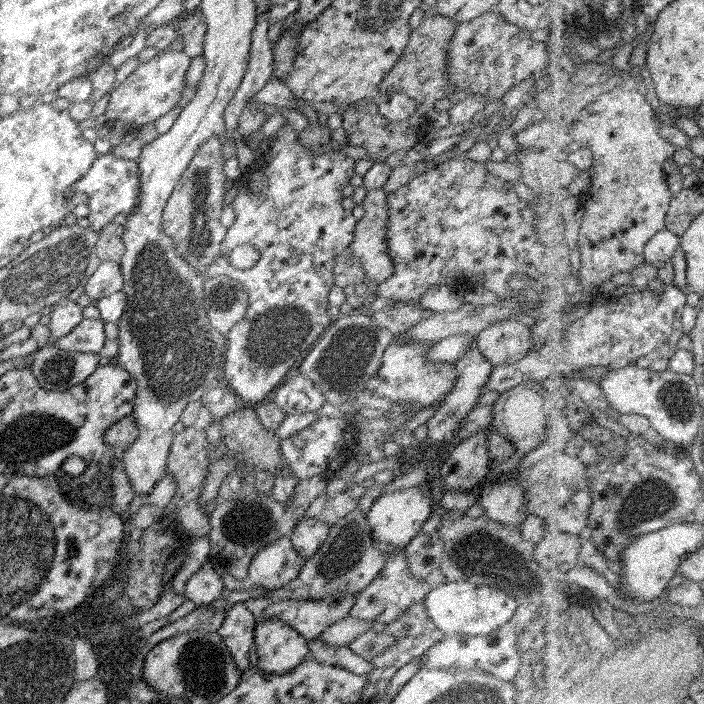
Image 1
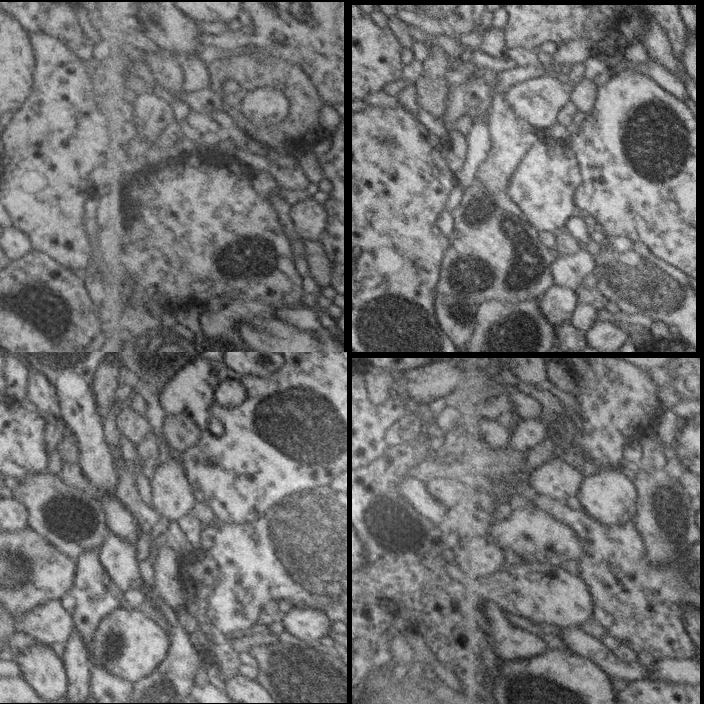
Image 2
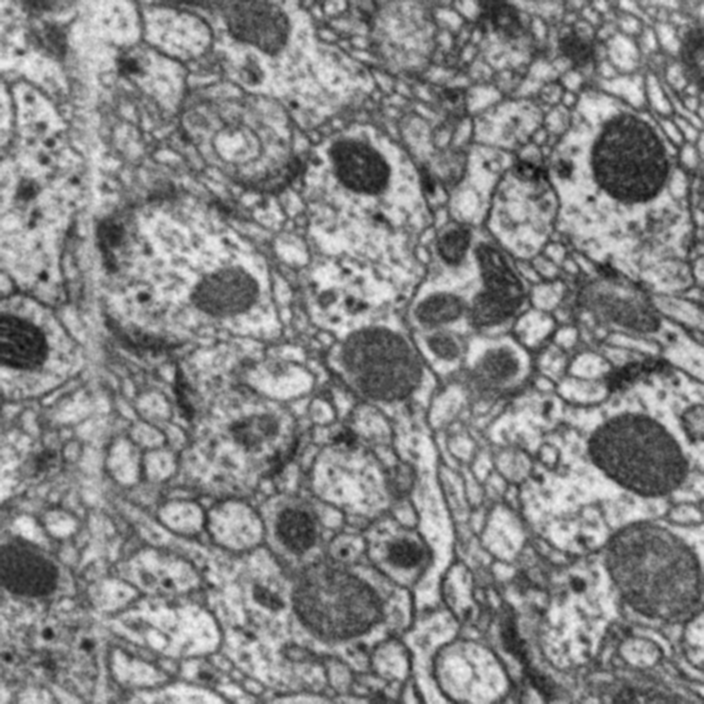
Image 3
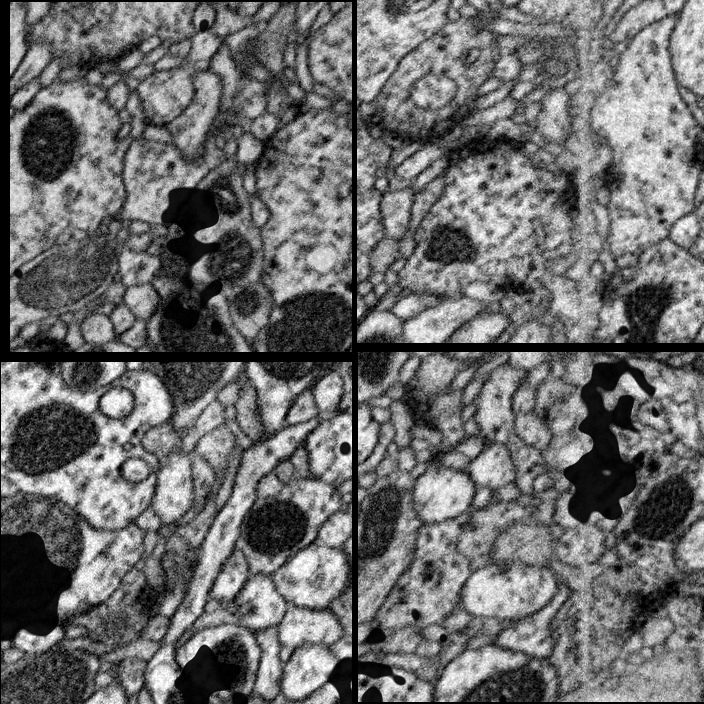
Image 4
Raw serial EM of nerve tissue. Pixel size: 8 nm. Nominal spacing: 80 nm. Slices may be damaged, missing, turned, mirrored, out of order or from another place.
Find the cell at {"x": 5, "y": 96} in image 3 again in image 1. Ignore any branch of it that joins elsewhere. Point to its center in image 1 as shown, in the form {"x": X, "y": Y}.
{"x": 698, "y": 40}

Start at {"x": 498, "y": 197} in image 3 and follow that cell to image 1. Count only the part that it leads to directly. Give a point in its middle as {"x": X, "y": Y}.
{"x": 111, "y": 185}

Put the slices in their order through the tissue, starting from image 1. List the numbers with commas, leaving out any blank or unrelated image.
1, 4, 2, 3

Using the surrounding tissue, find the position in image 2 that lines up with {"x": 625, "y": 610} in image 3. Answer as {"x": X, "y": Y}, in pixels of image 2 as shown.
{"x": 290, "y": 580}

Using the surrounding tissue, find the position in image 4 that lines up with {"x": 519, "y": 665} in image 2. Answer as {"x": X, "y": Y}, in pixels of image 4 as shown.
{"x": 536, "y": 657}

